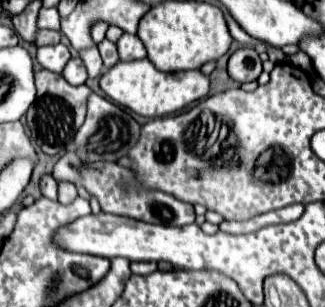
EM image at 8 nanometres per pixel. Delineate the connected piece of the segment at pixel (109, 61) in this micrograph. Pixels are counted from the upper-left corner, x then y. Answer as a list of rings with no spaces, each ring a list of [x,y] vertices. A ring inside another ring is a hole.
[[[104,39],[102,43],[98,43],[98,51],[100,51],[100,55],[102,55],[104,69],[110,69],[110,67],[114,67],[114,65],[120,61],[120,57],[118,57],[118,47],[116,47],[112,41],[108,41],[108,39]]]

